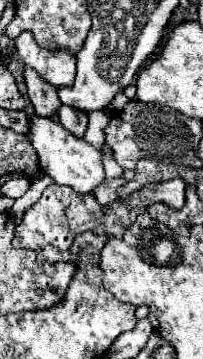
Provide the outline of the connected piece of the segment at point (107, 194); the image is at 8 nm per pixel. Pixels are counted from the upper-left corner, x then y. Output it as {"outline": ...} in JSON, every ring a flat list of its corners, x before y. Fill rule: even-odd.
{"outline":[[119,178,119,180,105,180,105,182,101,184,101,188,99,188,97,192,93,192,93,196,97,198,99,204,107,206,107,204,111,204,111,202,117,200,117,188,123,186,123,184,125,184,123,178]]}

